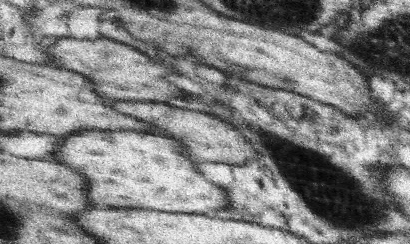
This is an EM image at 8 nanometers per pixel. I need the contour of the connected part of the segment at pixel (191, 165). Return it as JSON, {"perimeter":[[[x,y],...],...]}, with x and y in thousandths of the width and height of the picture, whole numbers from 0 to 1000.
{"perimeter":[[[198,533],[149,557],[163,566],[144,582],[144,615],[129,631],[137,664],[173,672],[173,689],[193,689],[193,705],[212,705],[222,738],[232,738],[232,770],[222,770],[222,820],[276,844],[276,852],[378,852],[383,869],[412,873],[490,873],[524,869],[559,848],[559,799],[549,766],[500,734],[500,717],[480,693],[480,660],[446,627],[446,602],[407,553],[351,545],[334,537],[256,537]]]}

